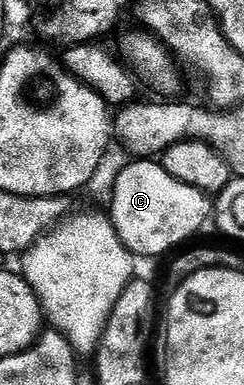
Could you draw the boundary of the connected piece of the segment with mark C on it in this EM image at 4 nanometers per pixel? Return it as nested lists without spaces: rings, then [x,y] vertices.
[[[155,160],[128,161],[127,167],[117,176],[109,195],[110,202],[111,225],[125,248],[140,259],[155,258],[166,250],[182,247],[186,238],[193,237],[202,228],[206,218],[208,221],[213,210],[204,191],[175,179]]]

